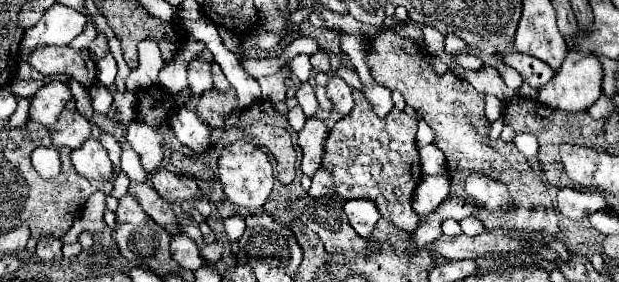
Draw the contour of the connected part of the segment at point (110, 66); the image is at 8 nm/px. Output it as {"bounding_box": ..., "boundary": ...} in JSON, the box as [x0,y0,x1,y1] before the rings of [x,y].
{"bounding_box":[97,53,117,87],"boundary":[[[111,53],[97,61],[97,81],[99,83],[103,83],[105,87],[111,87],[115,83],[115,73],[117,73],[117,63]]]}

